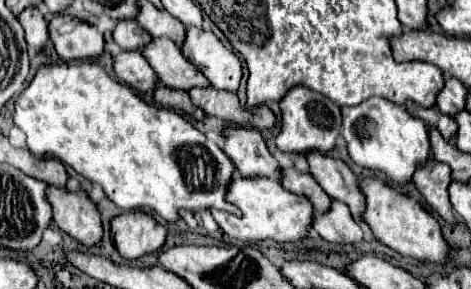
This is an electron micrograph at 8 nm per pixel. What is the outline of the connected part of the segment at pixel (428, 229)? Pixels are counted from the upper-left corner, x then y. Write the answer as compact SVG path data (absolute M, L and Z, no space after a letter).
M366 178L360 182L360 188L366 196L366 210L364 210L364 222L370 226L372 234L392 250L396 250L402 256L416 258L420 262L430 262L444 266L448 260L448 242L442 236L440 224L434 216L430 216L416 200L410 200L402 196L398 190L374 180Z

